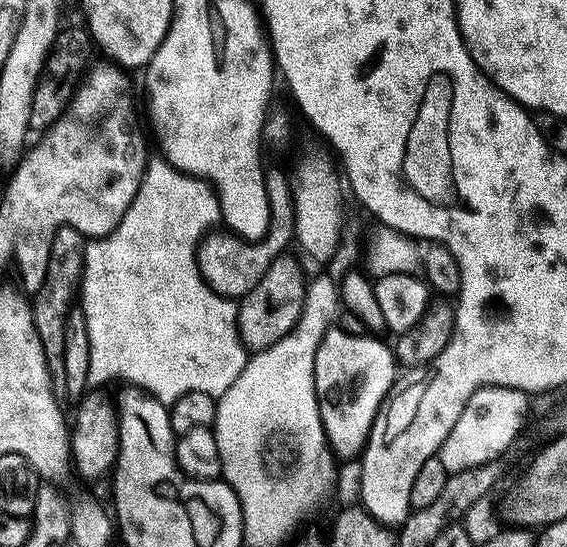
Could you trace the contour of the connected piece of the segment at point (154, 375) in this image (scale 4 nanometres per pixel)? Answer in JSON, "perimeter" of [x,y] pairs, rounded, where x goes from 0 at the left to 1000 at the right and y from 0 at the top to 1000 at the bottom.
{"perimeter":[[[266,289],[259,296],[247,346],[240,353],[233,375],[226,375],[226,389],[219,389],[212,411],[205,411],[205,419],[198,426],[160,435],[152,446],[152,475],[145,494],[145,523],[141,527],[141,559],[148,580],[155,587],[155,623],[159,625],[157,702],[173,707],[187,704],[180,700],[190,698],[192,693],[217,693],[217,702],[249,707],[259,722],[295,740],[310,735],[316,726],[333,715],[351,715],[353,718],[390,726],[409,704],[409,697],[416,697],[416,689],[423,689],[437,654],[436,638],[427,629],[427,618],[420,614],[420,554],[411,547],[399,545],[397,539],[383,539],[356,512],[356,501],[349,497],[349,448],[365,424],[390,402],[392,384],[384,373],[384,358],[379,356],[377,344],[363,329],[326,320],[325,314],[312,313],[309,305],[293,296],[291,289],[277,289]]]}

